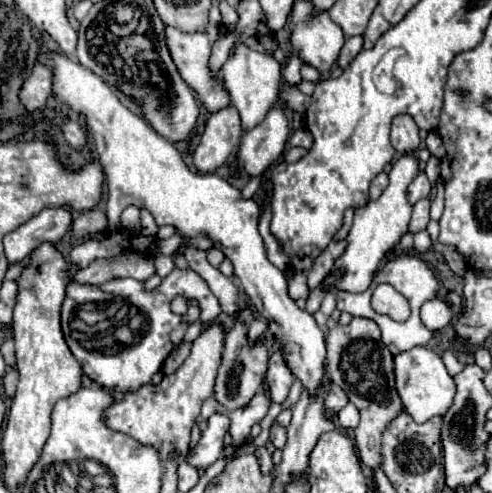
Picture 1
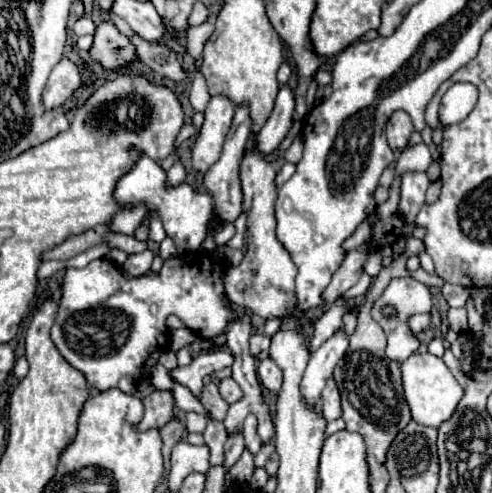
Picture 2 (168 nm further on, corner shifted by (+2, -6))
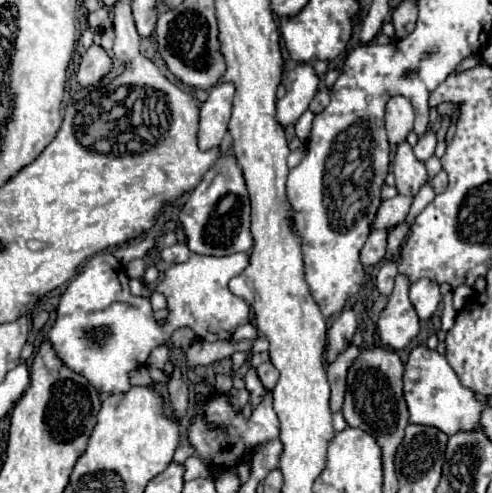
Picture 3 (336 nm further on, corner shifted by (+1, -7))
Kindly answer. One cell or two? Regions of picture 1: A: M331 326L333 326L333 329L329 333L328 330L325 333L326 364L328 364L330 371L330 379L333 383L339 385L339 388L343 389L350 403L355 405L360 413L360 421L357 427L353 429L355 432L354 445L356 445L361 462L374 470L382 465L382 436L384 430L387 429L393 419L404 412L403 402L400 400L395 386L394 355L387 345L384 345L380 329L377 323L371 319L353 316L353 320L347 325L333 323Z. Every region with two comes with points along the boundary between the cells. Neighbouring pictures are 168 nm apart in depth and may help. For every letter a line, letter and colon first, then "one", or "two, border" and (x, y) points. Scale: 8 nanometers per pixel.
A: one

